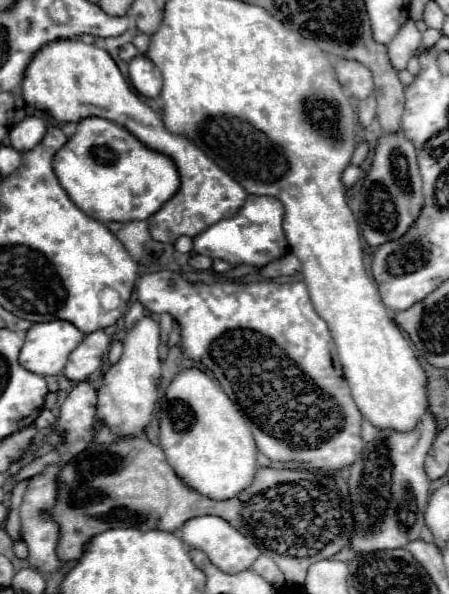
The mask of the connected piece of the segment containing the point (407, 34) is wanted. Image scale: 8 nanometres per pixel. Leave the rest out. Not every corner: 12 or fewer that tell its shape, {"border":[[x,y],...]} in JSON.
{"border":[[407,20],[387,44],[395,70],[405,70],[421,44],[419,30]]}

